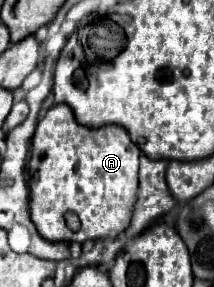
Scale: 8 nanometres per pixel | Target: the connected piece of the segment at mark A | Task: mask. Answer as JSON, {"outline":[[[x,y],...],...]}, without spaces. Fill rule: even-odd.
{"outline":[[[56,104],[52,106],[46,116],[38,122],[38,128],[36,128],[36,134],[32,138],[32,150],[30,150],[30,160],[28,160],[28,188],[30,188],[30,220],[34,222],[38,234],[44,238],[44,240],[50,240],[50,242],[86,242],[86,240],[104,240],[104,238],[116,238],[118,234],[122,234],[128,226],[130,226],[130,216],[132,216],[132,210],[134,210],[134,204],[136,204],[136,198],[138,198],[138,158],[140,158],[140,150],[138,146],[130,140],[128,132],[120,126],[102,126],[102,128],[86,128],[82,124],[76,122],[72,110],[66,106],[66,104]],[[68,212],[74,212],[78,216],[78,220],[82,222],[82,228],[80,230],[70,230],[66,226],[66,214]]]}

